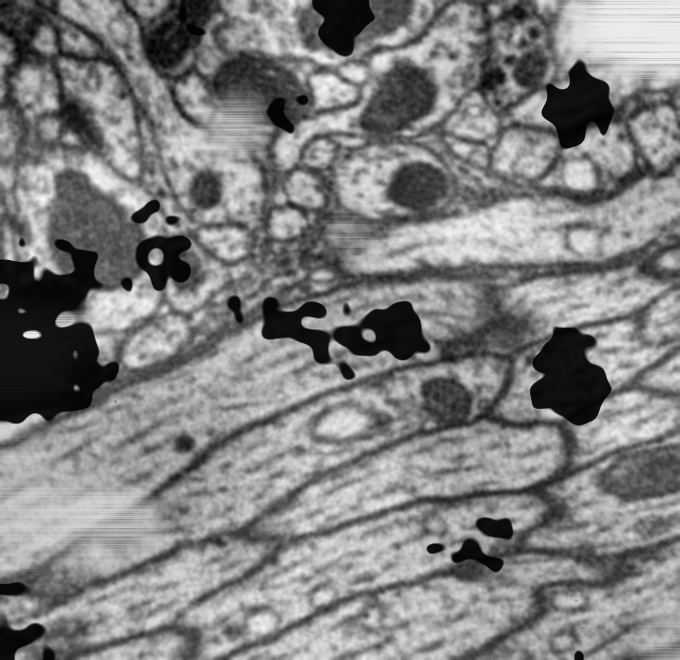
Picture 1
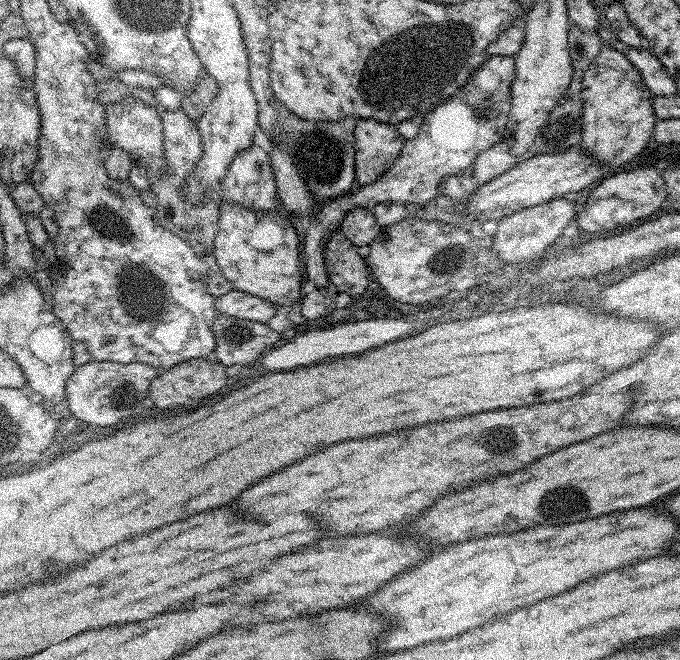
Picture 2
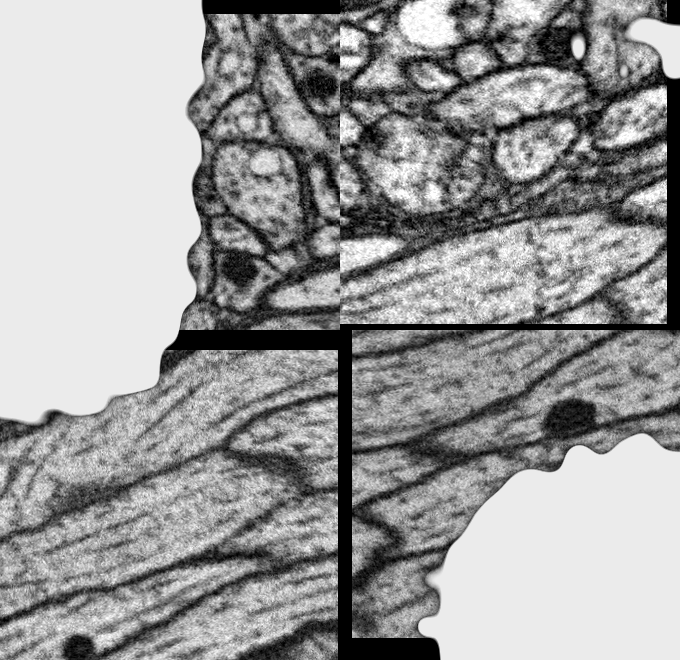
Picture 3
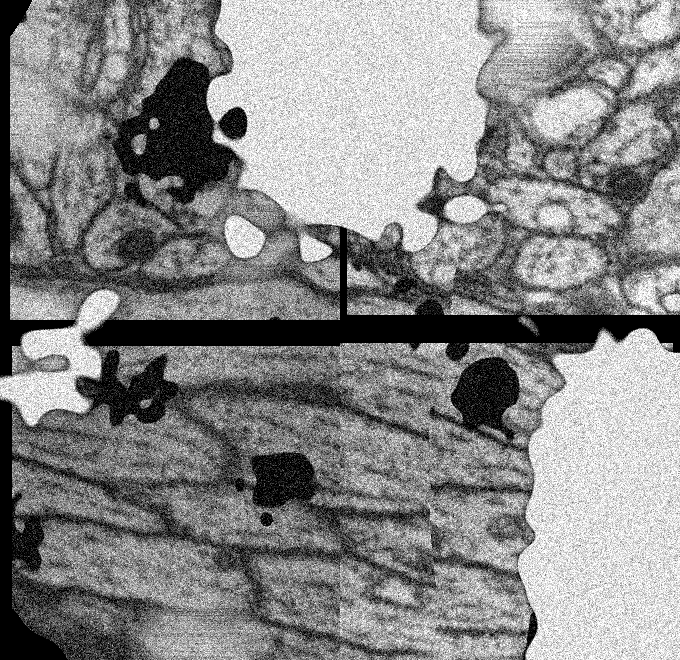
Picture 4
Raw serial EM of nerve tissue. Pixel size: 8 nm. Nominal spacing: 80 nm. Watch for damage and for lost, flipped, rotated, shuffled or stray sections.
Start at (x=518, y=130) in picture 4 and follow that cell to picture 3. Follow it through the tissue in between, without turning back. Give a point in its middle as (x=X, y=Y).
(x=427, y=75)

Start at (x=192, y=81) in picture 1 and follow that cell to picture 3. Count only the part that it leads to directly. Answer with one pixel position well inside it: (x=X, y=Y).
(x=247, y=117)

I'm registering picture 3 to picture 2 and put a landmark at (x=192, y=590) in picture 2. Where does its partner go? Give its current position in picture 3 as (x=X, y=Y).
(x=158, y=558)

